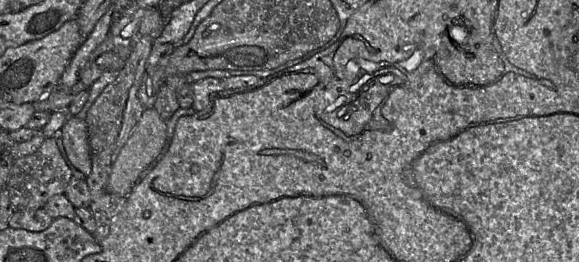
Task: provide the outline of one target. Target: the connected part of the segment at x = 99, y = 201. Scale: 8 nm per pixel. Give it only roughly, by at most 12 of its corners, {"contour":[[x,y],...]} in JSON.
{"contour":[[138,36],[118,77],[86,114],[85,181],[100,243],[125,206],[107,191],[146,109],[138,90],[154,44]]}

